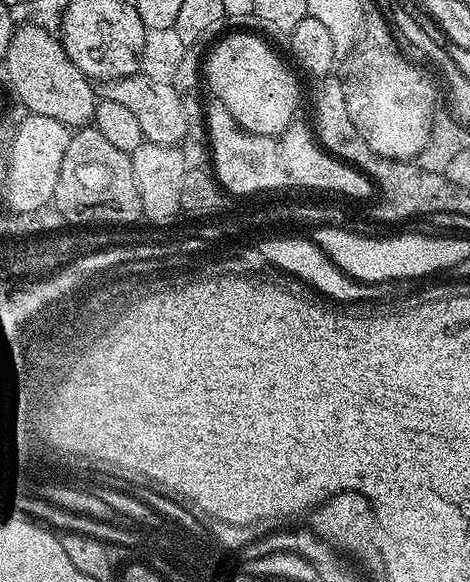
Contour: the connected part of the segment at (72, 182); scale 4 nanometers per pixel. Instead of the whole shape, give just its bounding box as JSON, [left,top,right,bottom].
[52,125,143,225]

